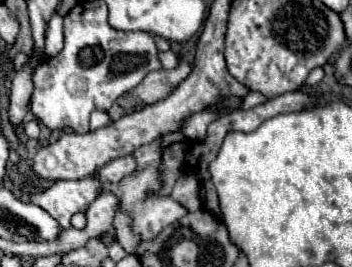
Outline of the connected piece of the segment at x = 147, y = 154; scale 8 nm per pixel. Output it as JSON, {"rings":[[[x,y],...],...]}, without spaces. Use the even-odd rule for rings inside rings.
{"rings":[[[156,139],[156,141],[148,143],[148,145],[142,145],[132,155],[138,161],[136,171],[132,175],[128,175],[126,179],[118,181],[118,183],[106,183],[104,191],[112,191],[112,193],[118,195],[118,199],[120,199],[120,211],[128,213],[132,217],[132,229],[134,229],[134,233],[138,233],[142,237],[142,241],[150,241],[164,227],[168,227],[170,223],[174,223],[176,219],[180,219],[188,211],[178,201],[170,199],[170,197],[150,197],[148,195],[152,191],[158,191],[158,187],[160,187],[160,179],[158,179],[158,165],[160,165],[160,157],[162,157],[160,139]]]}

